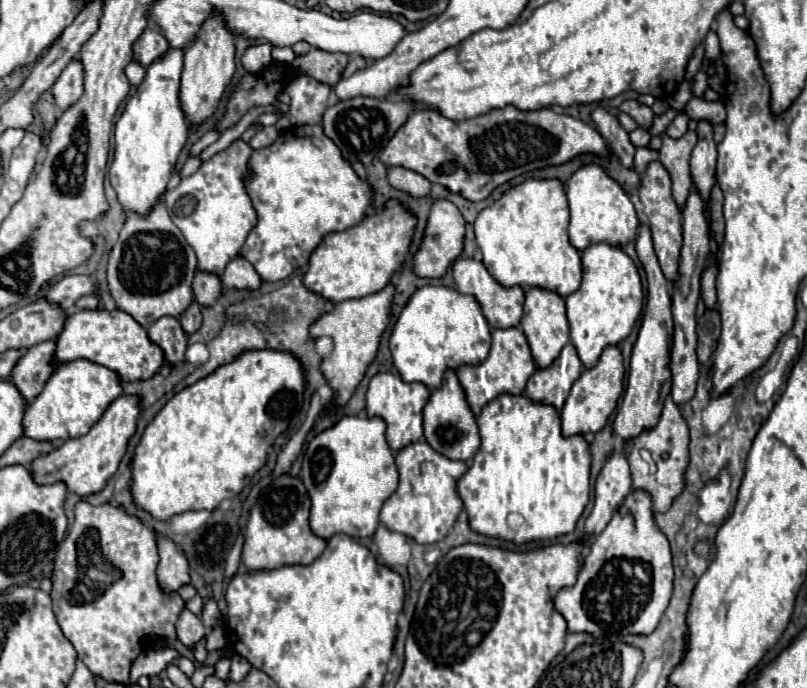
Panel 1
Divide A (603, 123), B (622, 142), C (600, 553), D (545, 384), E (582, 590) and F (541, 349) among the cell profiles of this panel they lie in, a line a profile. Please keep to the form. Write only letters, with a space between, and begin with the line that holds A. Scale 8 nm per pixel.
A B
C E
D
F

